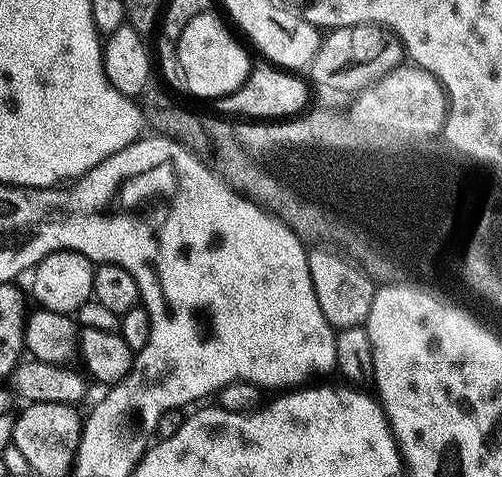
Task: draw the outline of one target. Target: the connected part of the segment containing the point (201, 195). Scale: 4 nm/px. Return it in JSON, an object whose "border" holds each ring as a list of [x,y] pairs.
{"border":[[[173,137],[138,138],[136,143],[117,150],[99,165],[95,165],[86,175],[70,182],[61,195],[61,243],[60,250],[77,251],[94,264],[114,263],[123,265],[131,277],[135,277],[135,285],[139,285],[141,303],[151,317],[151,337],[147,346],[134,358],[129,378],[121,383],[114,383],[108,388],[105,396],[101,395],[96,403],[103,409],[111,409],[114,417],[121,417],[123,407],[131,407],[131,419],[134,423],[153,423],[157,416],[177,408],[185,409],[188,403],[196,399],[205,399],[209,394],[220,393],[232,383],[251,383],[258,389],[264,387],[281,387],[277,389],[300,388],[308,384],[312,375],[325,375],[328,367],[334,366],[333,350],[337,336],[334,327],[323,317],[323,309],[319,309],[319,301],[315,297],[315,289],[311,285],[309,257],[306,244],[298,239],[298,235],[276,215],[257,206],[245,195],[230,189],[210,168],[204,167],[202,161],[184,142]]]}

